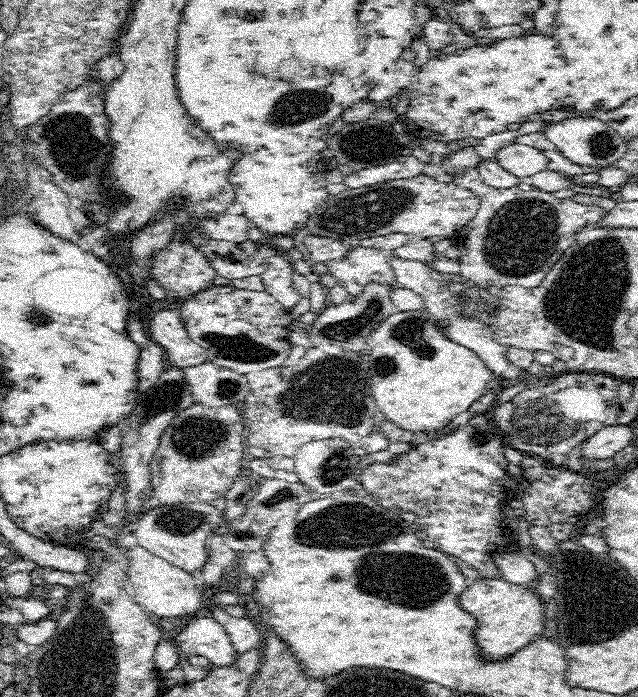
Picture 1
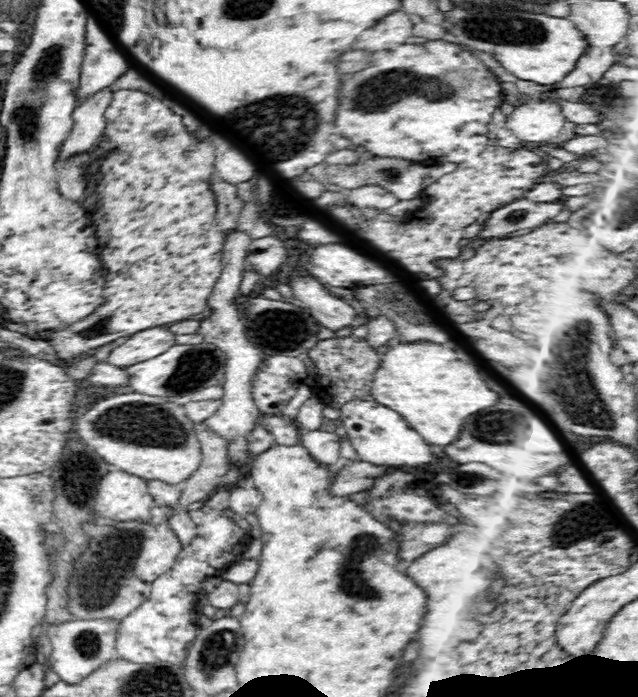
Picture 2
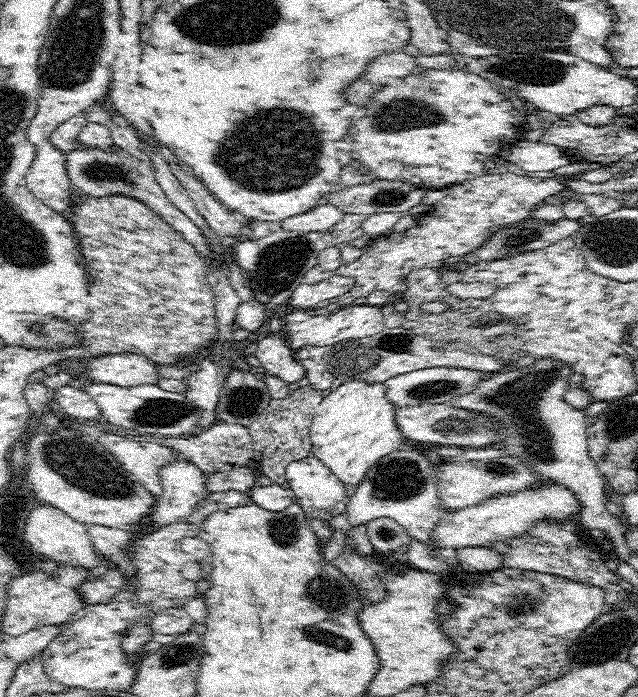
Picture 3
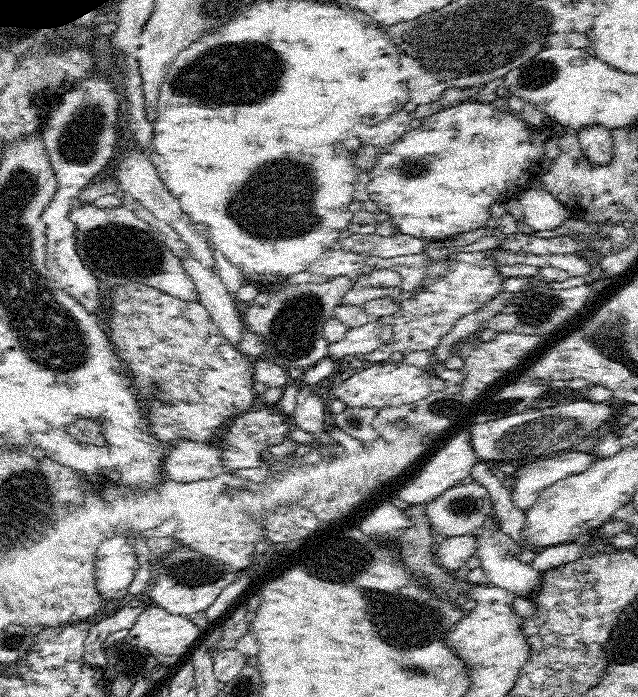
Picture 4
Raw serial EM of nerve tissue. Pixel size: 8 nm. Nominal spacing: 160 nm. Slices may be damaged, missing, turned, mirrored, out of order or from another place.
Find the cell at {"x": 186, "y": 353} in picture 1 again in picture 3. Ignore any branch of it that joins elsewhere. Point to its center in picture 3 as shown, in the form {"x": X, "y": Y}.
{"x": 121, "y": 370}

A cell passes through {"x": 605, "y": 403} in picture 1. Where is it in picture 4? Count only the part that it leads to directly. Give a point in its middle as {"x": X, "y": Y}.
{"x": 523, "y": 437}

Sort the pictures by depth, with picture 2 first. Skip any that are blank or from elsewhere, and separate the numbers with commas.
2, 3, 4, 1

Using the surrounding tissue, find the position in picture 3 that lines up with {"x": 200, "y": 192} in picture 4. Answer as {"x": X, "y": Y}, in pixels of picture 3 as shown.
{"x": 192, "y": 132}

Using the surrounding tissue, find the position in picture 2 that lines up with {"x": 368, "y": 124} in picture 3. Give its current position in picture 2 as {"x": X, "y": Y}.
{"x": 372, "y": 95}

